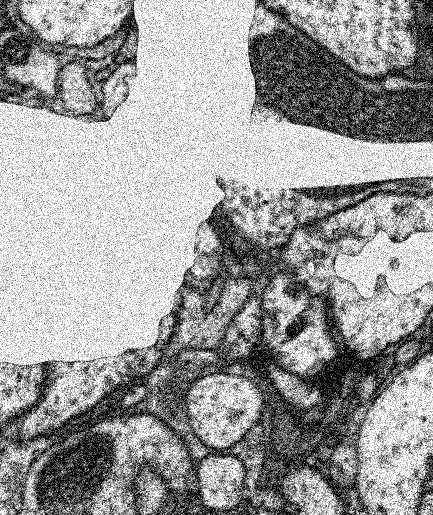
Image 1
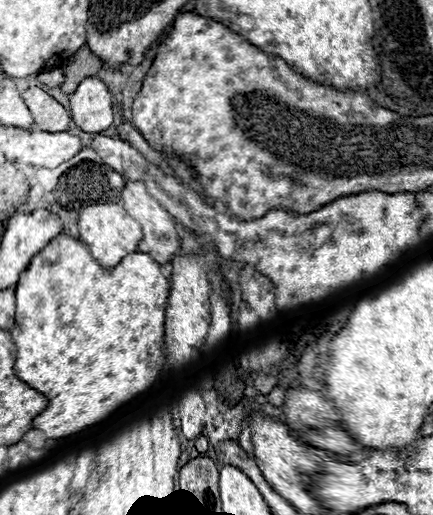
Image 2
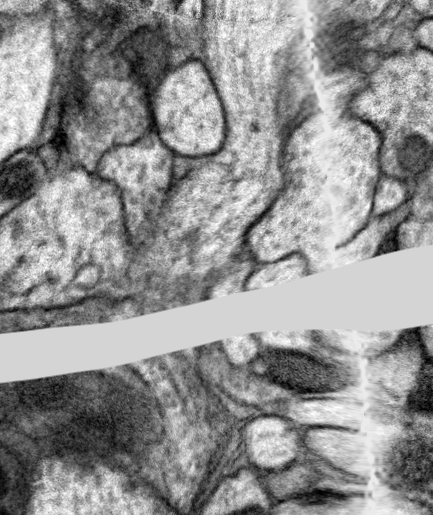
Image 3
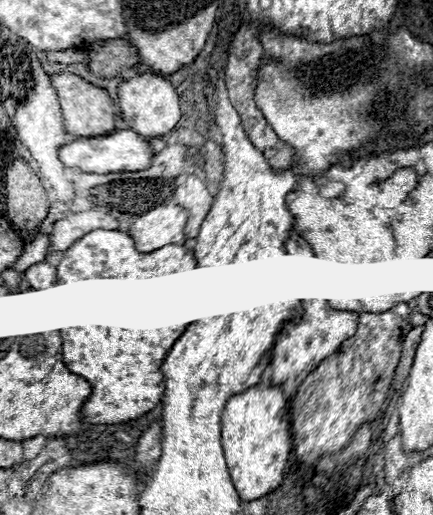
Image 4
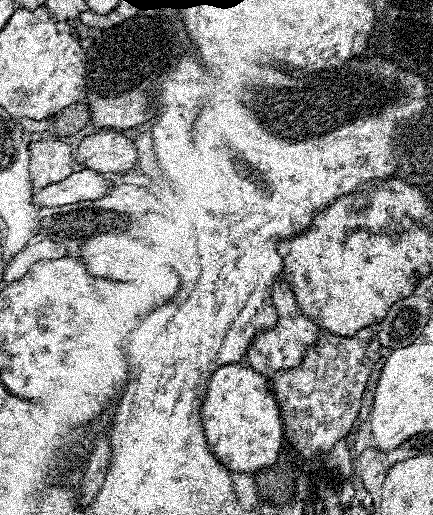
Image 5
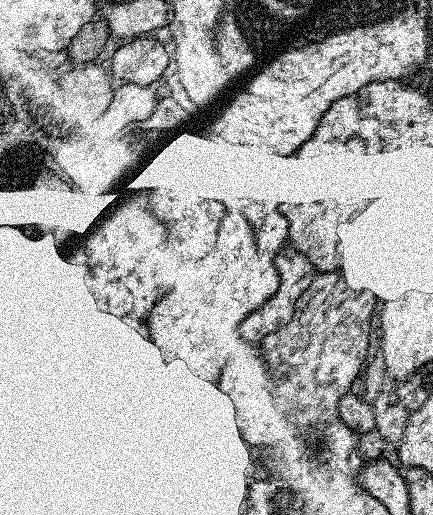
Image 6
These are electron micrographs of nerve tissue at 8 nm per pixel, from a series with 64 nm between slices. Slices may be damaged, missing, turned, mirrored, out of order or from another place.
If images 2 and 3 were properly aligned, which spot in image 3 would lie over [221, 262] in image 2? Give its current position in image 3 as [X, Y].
[169, 258]

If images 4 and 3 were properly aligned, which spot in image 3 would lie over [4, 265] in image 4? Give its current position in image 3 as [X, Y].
[422, 211]

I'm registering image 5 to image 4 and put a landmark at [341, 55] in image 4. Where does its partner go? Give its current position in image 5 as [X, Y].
[317, 92]

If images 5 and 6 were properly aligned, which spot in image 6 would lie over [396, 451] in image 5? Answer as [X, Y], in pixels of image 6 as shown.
[413, 390]

